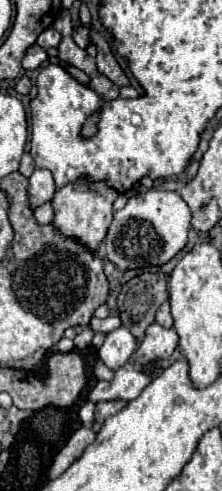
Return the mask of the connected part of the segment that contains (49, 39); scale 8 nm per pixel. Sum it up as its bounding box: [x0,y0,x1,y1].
[36,28,60,50]

